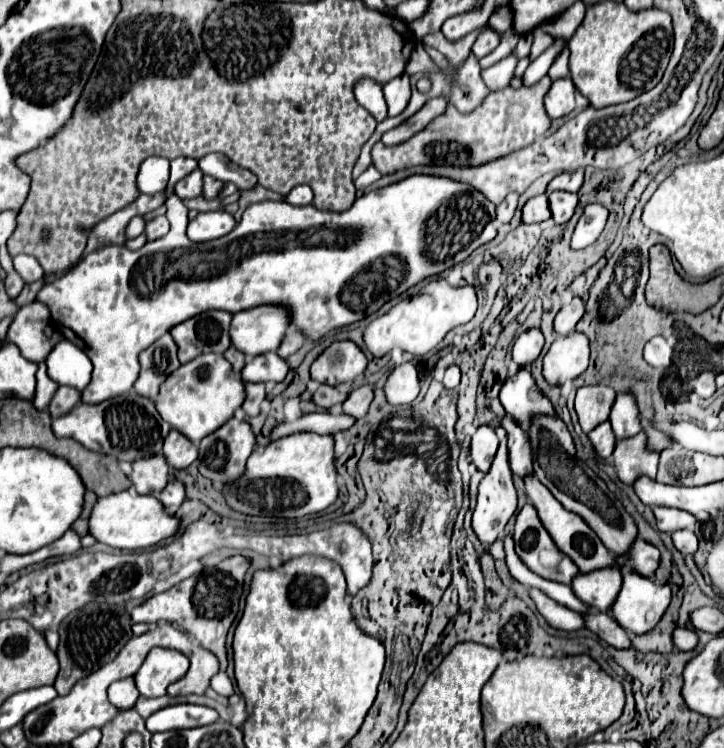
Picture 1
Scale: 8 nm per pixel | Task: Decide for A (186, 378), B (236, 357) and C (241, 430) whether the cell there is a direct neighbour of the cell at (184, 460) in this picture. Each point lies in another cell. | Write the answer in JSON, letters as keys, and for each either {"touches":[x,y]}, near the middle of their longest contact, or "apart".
{"A":{"touches":[185,435]},"B":"apart","C":{"touches":[197,451]}}

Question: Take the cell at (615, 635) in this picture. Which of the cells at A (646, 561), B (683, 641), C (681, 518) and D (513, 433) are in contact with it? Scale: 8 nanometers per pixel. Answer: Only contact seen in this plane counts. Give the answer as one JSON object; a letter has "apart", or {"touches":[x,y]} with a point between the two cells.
{"A":"apart","B":"apart","C":"apart","D":"apart"}

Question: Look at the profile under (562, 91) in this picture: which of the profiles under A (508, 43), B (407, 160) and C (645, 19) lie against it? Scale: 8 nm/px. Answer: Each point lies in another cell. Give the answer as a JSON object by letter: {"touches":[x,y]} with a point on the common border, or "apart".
{"A":"apart","B":{"touches":[543,102]},"C":{"touches":[573,84]}}

